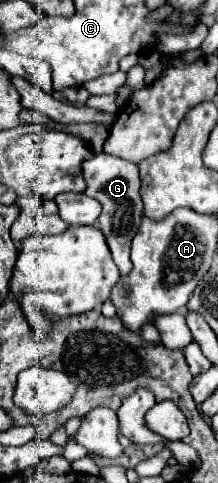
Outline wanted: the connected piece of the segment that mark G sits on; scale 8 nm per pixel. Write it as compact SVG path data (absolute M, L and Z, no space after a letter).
M105 152L95 154L91 160L83 162L83 176L87 180L87 190L85 194L89 194L91 198L99 200L103 206L103 212L97 220L99 230L105 234L107 244L113 252L113 258L121 270L121 274L129 274L131 272L131 240L137 234L141 220L143 220L143 202L141 202L141 194L139 194L139 174L137 174L137 164L123 160L119 156L111 156Z

